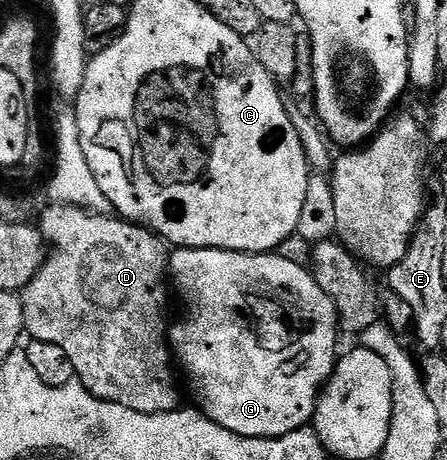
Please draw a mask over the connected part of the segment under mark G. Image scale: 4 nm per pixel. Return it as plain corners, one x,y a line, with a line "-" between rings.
183,247
174,250
167,259
167,275
175,288
175,295
181,298
185,306
185,320
169,327
169,345
173,358
185,370
189,383
193,386
193,395
197,398
196,406
215,425
223,425
223,429
231,429
231,433
239,433
252,439
282,439
292,431
300,432
301,427
310,426
313,414
317,412
317,401
329,378
333,376
333,368
337,366
337,335
339,336
339,320
337,310
319,289
312,270
308,266
300,267
293,259
284,259
281,253
246,253
244,251
220,251
214,247

